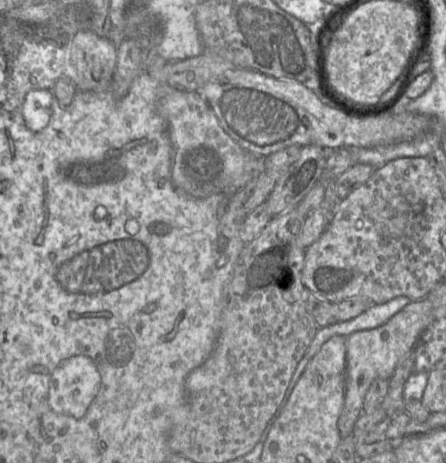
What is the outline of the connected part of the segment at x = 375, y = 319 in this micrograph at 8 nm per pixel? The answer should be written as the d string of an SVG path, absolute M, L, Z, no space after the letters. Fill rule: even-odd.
M398 296L383 304L371 305L366 311L349 321L336 322L330 326L319 328L307 352L298 363L285 392L283 404L272 421L276 421L306 366L326 341L333 336L347 337L356 331L378 328L411 302L412 300L406 296Z

